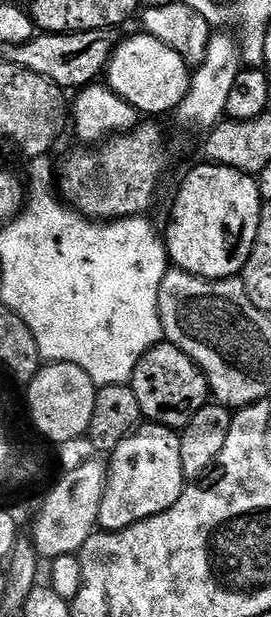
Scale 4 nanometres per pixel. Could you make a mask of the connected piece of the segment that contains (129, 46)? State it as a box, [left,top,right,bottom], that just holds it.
[105,34,193,118]

